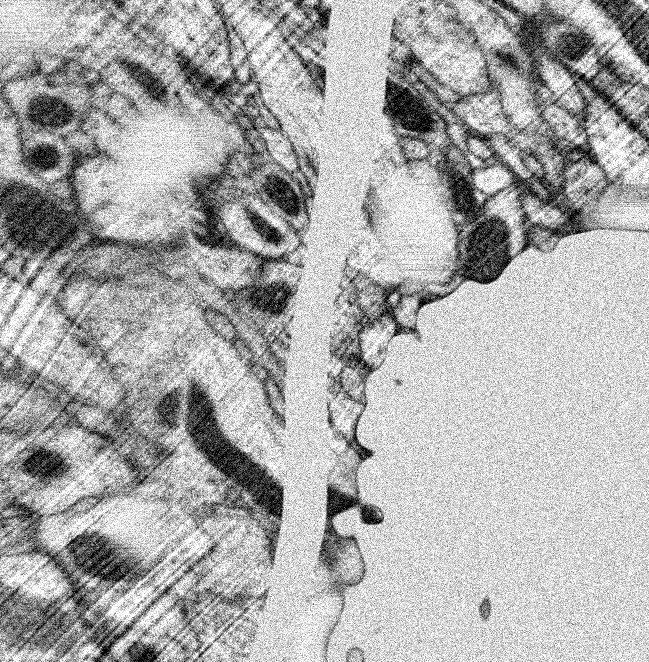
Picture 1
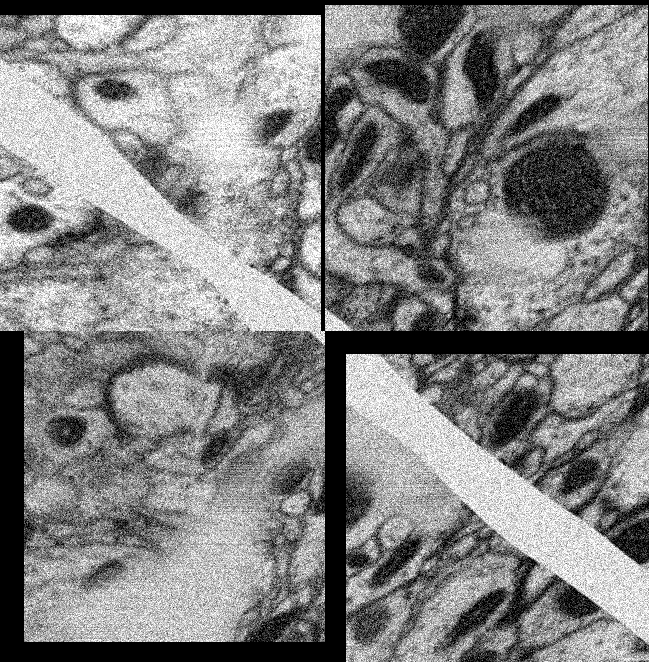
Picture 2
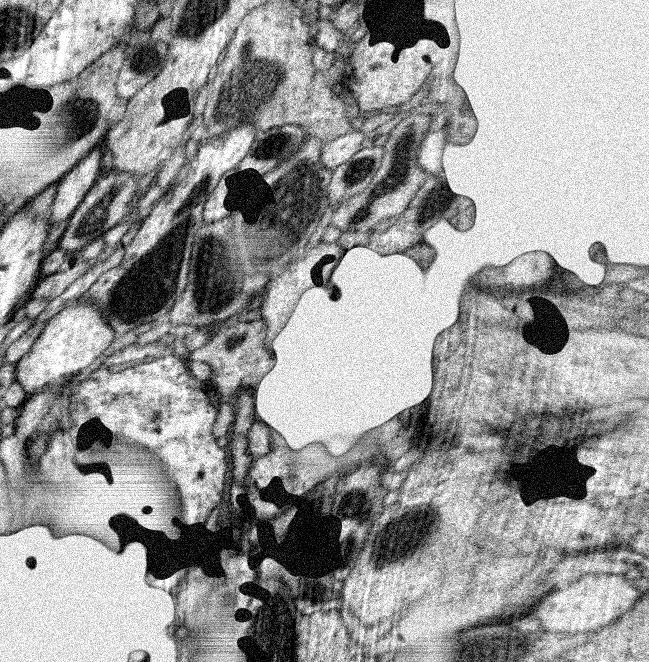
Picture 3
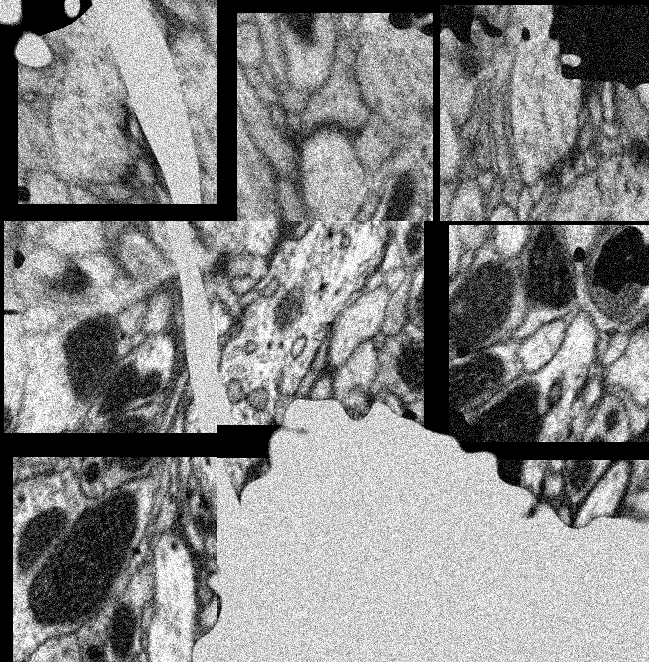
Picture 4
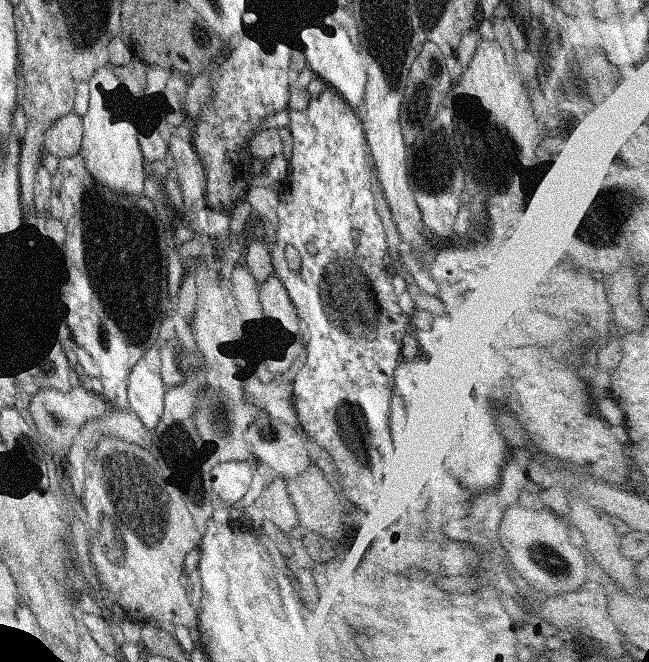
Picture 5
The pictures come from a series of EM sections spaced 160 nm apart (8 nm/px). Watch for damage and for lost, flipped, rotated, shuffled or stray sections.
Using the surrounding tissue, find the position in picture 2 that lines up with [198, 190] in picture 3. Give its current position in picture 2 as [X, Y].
[424, 538]

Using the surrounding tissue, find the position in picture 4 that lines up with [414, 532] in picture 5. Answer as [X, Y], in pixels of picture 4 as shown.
[401, 138]

